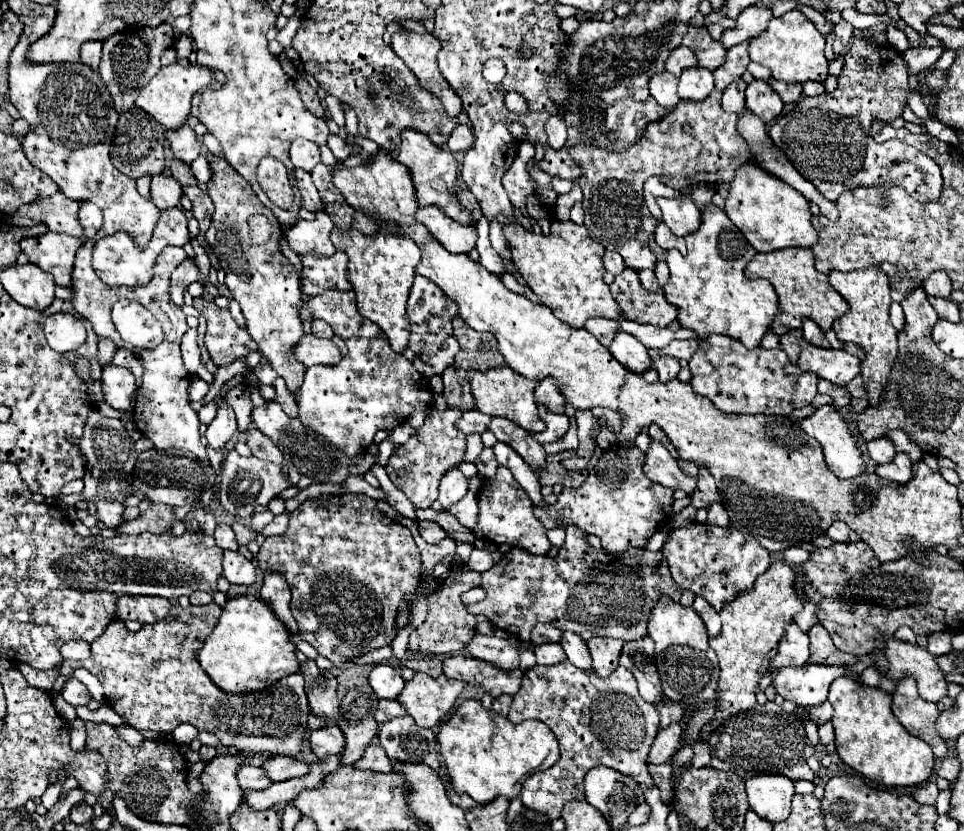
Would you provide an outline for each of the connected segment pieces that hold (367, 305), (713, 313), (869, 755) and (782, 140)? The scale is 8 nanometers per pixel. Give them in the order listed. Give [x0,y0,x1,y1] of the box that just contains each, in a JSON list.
[[331,221,421,353],[663,203,779,349],[829,677,935,787],[769,39,941,201]]

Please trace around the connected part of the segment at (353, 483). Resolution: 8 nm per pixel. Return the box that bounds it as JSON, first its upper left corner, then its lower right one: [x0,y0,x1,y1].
[339,475,387,501]

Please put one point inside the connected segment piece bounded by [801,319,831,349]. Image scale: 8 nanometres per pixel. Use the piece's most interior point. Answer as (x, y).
(811, 332)

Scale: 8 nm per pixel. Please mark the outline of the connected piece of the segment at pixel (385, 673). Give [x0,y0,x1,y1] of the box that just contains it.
[369,665,405,699]

